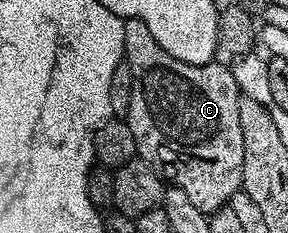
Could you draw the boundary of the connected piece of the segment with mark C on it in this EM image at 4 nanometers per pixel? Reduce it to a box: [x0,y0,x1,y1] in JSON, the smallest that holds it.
[123,19,244,213]

